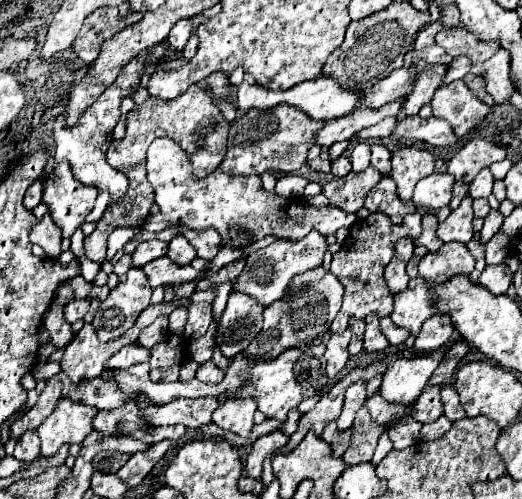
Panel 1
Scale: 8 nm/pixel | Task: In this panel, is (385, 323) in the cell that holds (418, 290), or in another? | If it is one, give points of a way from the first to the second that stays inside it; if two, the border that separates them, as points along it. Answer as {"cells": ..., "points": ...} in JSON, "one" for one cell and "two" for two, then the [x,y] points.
{"cells":"two","points":[[390,317],[394,324],[397,324],[402,328],[409,329],[411,335]]}

